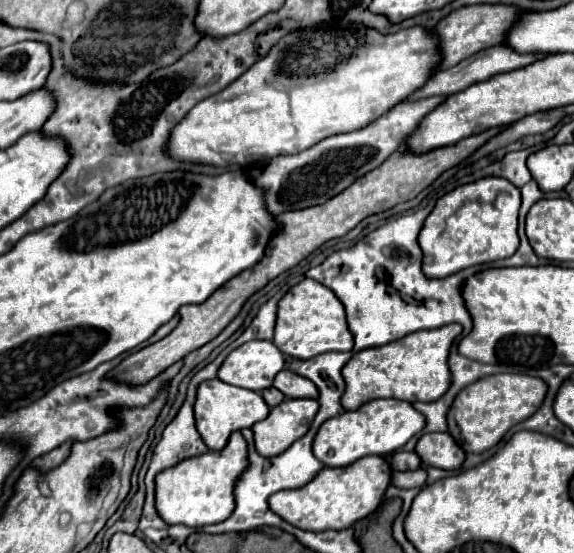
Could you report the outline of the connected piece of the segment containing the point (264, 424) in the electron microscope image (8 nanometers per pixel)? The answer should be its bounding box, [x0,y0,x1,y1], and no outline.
[253,400,319,456]

